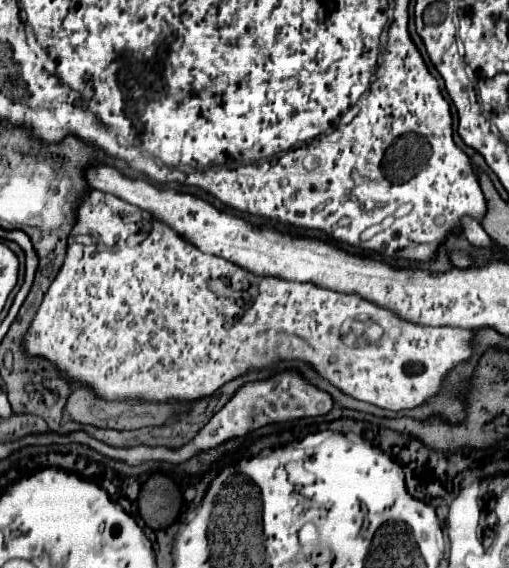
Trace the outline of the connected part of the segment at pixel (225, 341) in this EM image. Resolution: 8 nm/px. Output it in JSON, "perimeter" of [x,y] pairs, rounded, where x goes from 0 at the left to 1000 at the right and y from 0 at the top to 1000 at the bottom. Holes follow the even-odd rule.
{"perimeter":[[[185,333],[161,354],[161,361],[157,361],[157,368],[149,375],[153,375],[153,389],[149,389],[149,396],[145,396],[145,403],[141,403],[141,410],[134,417],[134,445],[130,445],[126,467],[122,467],[114,488],[106,491],[106,498],[98,502],[98,509],[94,509],[94,516],[90,516],[83,537],[79,537],[79,548],[71,551],[55,586],[47,593],[47,611],[51,611],[51,618],[59,625],[83,625],[90,632],[102,632],[134,660],[134,667],[153,667],[153,671],[185,681],[196,699],[208,699],[208,702],[299,702],[299,706],[361,702],[361,706],[373,706],[373,702],[389,702],[389,699],[420,692],[436,674],[444,674],[448,667],[460,667],[464,660],[475,660],[475,657],[483,657],[491,650],[527,646],[538,636],[546,636],[546,632],[593,632],[593,636],[613,639],[625,657],[633,657],[644,671],[652,671],[676,692],[684,692],[684,695],[692,695],[692,699],[699,699],[707,706],[754,717],[754,720],[786,724],[786,720],[821,717],[837,702],[857,695],[857,688],[868,678],[872,660],[892,643],[900,643],[908,636],[919,636],[927,629],[927,618],[923,618],[927,583],[923,579],[821,576],[813,569],[786,565],[774,551],[766,551],[758,544],[747,544],[747,540],[731,537],[727,530],[707,526],[703,519],[676,519],[676,516],[660,516],[660,512],[648,512],[648,509],[629,509],[629,505],[621,505],[613,498],[558,495],[550,488],[503,488],[503,484],[491,484],[491,481],[483,481],[479,474],[464,470],[460,463],[452,463],[444,456],[397,445],[381,431],[365,428],[330,396],[299,389],[299,386],[295,386],[291,417],[279,428],[271,428],[267,435],[248,435],[248,417],[255,410],[251,393],[248,393],[248,379],[259,379],[259,375],[275,375],[279,379],[283,371],[275,371],[275,368],[255,371],[255,361],[248,361],[244,354],[236,354],[224,343],[212,343],[212,340],[200,340],[200,336]],[[707,551],[719,551],[735,569],[743,569],[754,579],[754,590],[739,604],[727,604],[723,611],[680,611],[672,604],[672,593],[668,593],[668,576],[672,576],[672,569],[680,562],[699,558]]]}

